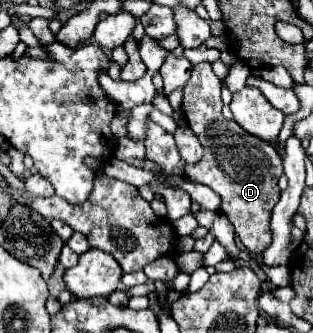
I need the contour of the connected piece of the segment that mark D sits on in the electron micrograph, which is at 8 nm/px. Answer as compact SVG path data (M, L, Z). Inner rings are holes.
M209 63L193 65L191 79L183 93L183 115L205 149L199 163L185 165L185 175L197 183L209 185L221 197L219 211L229 217L245 249L253 255L261 255L273 241L271 211L281 195L277 179L283 175L283 161L271 143L247 133L235 121L223 119L221 79L213 73Z

